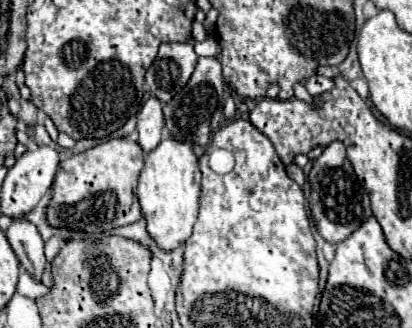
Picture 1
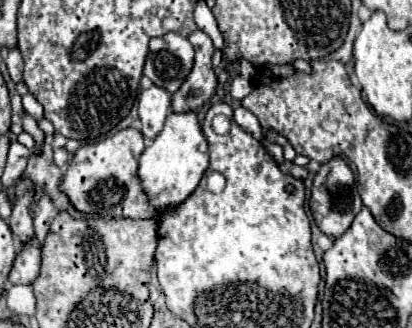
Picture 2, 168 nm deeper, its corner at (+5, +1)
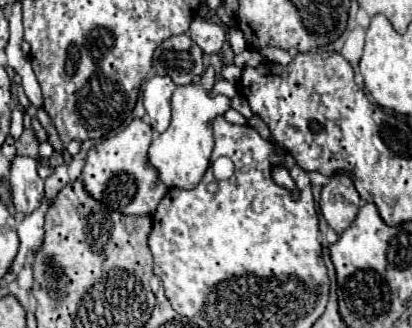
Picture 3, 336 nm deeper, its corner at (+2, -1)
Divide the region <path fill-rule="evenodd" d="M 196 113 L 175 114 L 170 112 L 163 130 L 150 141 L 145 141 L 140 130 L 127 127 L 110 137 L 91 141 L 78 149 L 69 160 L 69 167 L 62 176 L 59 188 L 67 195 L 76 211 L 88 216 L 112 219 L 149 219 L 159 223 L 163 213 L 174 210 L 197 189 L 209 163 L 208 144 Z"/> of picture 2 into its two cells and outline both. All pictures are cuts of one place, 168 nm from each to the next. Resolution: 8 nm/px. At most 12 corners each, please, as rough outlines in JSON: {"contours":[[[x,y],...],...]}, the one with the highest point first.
{"contours":[[[170,112],[139,158],[153,221],[197,189],[209,163],[196,113]],[[127,127],[82,145],[59,184],[86,217],[154,217]]]}

